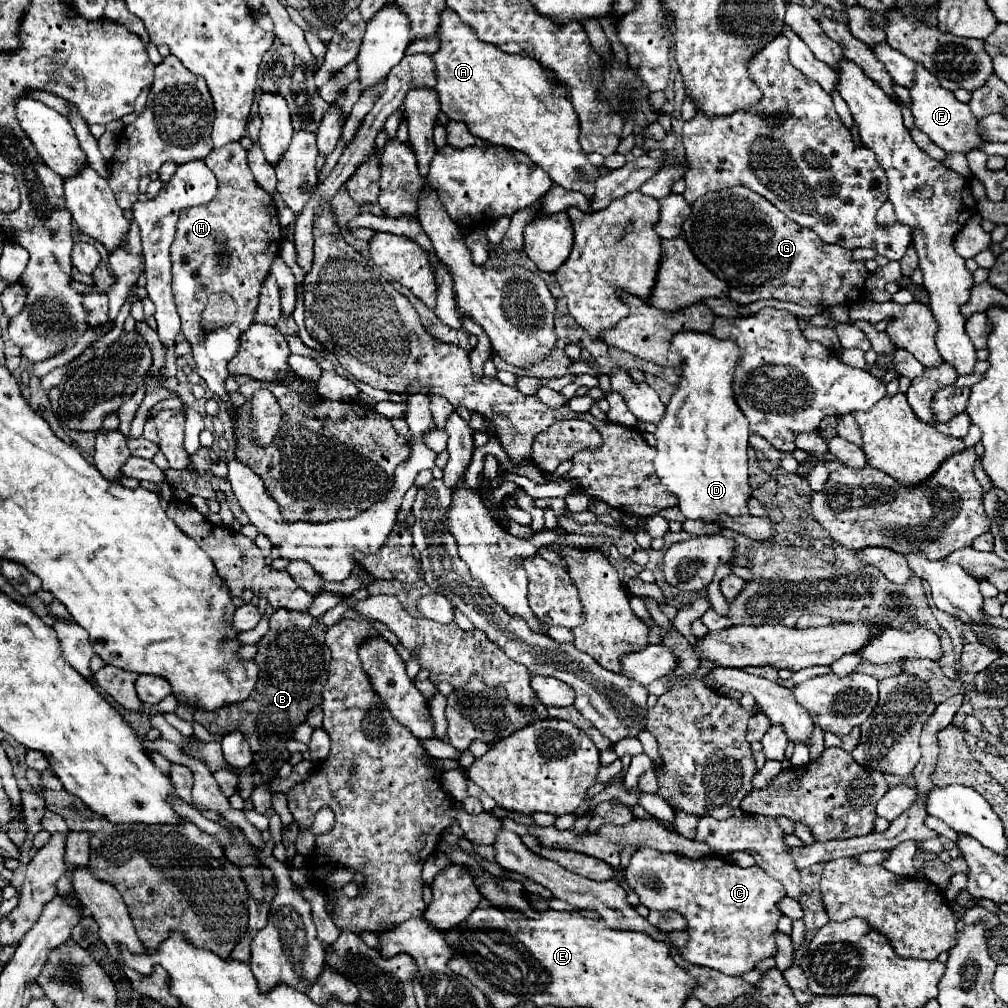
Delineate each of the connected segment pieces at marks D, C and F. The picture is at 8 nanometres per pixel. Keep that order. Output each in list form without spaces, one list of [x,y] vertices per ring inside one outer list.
[[[683,331],[673,337],[673,351],[683,357],[683,375],[667,405],[667,413],[657,423],[657,459],[655,469],[661,483],[677,497],[677,507],[687,519],[701,519],[705,523],[719,523],[721,515],[747,515],[747,501],[751,499],[749,469],[747,469],[747,439],[749,423],[733,399],[733,371],[739,365],[739,347],[733,341],[717,339],[709,333]]]
[[[643,847],[633,853],[625,869],[625,875],[629,887],[639,895],[641,905],[645,905],[649,911],[677,911],[687,919],[685,931],[689,935],[689,941],[683,949],[679,949],[685,961],[697,967],[709,967],[721,971],[725,975],[741,977],[743,973],[755,969],[759,961],[773,957],[777,953],[775,933],[777,933],[777,921],[783,915],[779,909],[779,901],[785,897],[785,889],[761,867],[753,865],[743,869],[735,863],[717,859],[713,855],[689,861],[687,857],[679,859],[679,855],[675,853],[663,853],[651,847]]]
[[[921,63],[917,65],[915,73],[915,85],[911,87],[911,99],[913,99],[913,117],[915,127],[929,135],[929,139],[939,145],[945,153],[969,153],[973,149],[979,149],[987,139],[981,135],[977,117],[969,111],[969,105],[955,99],[955,95],[947,89],[943,89],[935,75],[931,75]]]

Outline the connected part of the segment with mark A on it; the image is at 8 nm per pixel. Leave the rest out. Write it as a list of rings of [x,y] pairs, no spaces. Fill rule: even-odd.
[[[455,11],[441,13],[441,47],[433,55],[437,65],[437,95],[441,111],[463,121],[469,131],[491,143],[525,153],[531,163],[545,169],[553,183],[569,191],[581,191],[587,199],[595,195],[599,165],[591,165],[579,143],[579,119],[573,111],[569,89],[557,83],[551,71],[531,57],[511,55],[491,43],[483,43],[461,23]]]

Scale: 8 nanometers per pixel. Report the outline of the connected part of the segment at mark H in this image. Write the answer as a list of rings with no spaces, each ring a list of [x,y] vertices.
[[[227,143],[225,147],[213,149],[203,161],[215,169],[219,191],[211,203],[191,207],[179,215],[169,253],[173,295],[183,335],[191,343],[195,369],[223,401],[229,417],[235,419],[237,407],[225,389],[229,377],[227,363],[237,355],[241,331],[247,331],[253,323],[259,289],[281,247],[281,225],[273,197],[257,187],[247,167],[247,151],[241,143]]]

